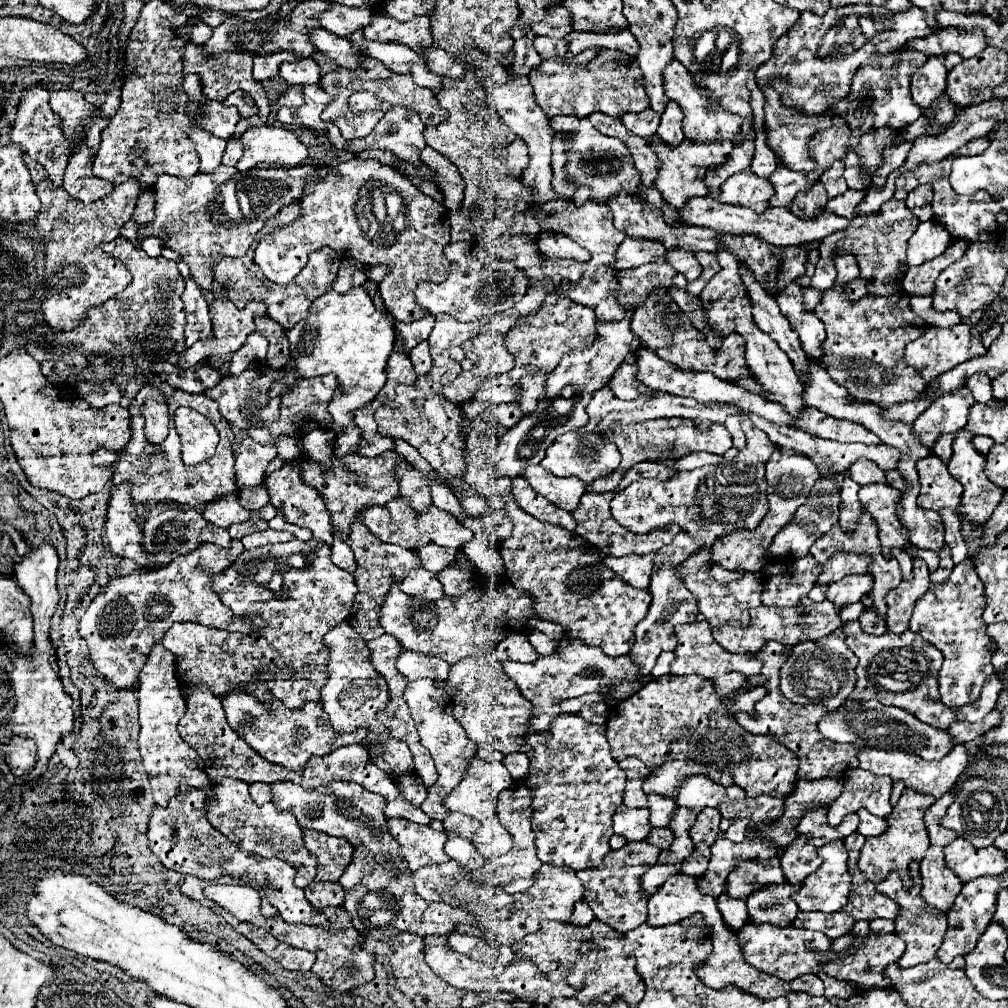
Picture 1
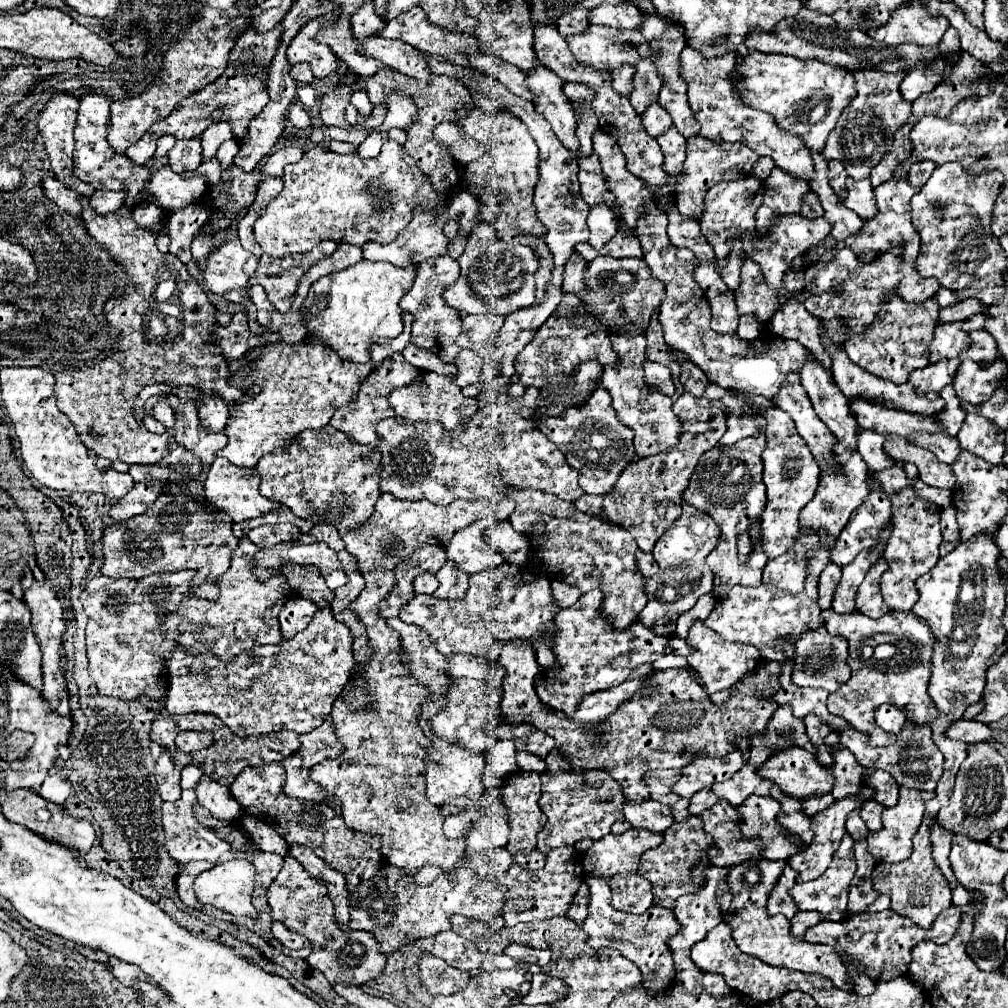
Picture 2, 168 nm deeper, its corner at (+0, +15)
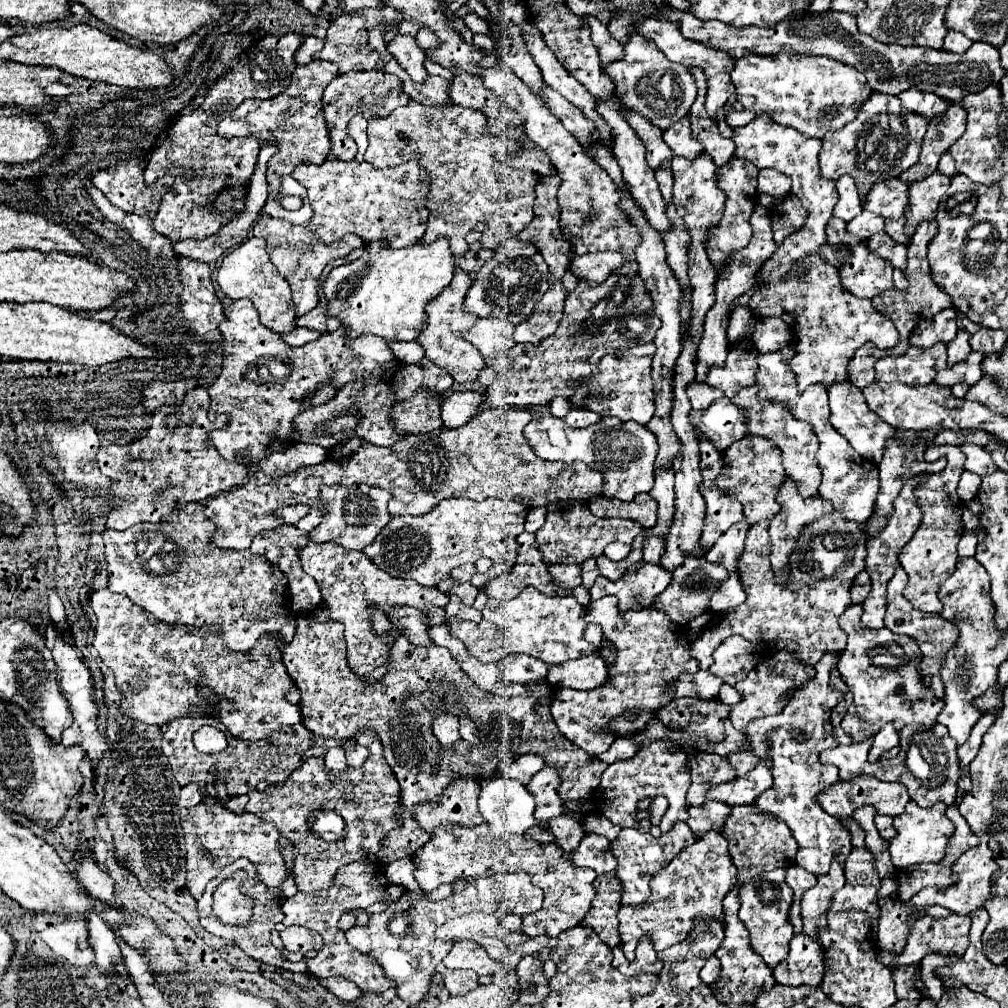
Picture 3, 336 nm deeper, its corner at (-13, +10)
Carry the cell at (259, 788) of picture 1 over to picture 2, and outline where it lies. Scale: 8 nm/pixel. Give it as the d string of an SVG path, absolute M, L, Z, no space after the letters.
M269 763L261 767L243 769L231 783L231 795L253 817L265 819L289 845L309 847L325 865L343 873L349 887L357 887L361 881L371 879L379 871L381 863L381 837L373 837L361 831L349 831L343 817L327 803L291 799L283 793L285 769L281 763Z

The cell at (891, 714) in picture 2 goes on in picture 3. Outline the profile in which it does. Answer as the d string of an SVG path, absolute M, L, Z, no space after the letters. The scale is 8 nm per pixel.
M888 722L888 724L880 730L880 734L878 734L878 736L874 736L872 754L868 756L868 758L870 758L870 762L874 762L874 760L878 758L878 754L882 754L882 752L886 752L886 750L890 750L890 748L898 746L898 742L900 742L900 734L898 734L898 730L894 728L894 724L890 724L890 722Z

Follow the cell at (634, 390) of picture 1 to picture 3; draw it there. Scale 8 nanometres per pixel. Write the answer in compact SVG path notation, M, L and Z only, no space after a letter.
M690 382L686 386L686 394L688 394L694 410L706 410L706 406L710 406L714 400L724 396L720 390L710 388L708 384L702 384L702 382Z

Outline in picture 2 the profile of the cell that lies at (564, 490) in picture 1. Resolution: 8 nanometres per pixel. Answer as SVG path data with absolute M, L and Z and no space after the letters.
M517 403L485 405L453 431L441 429L437 421L413 423L397 421L395 417L391 417L377 425L377 435L379 443L375 451L381 451L381 491L391 493L393 497L403 501L427 499L437 505L449 505L455 499L479 497L501 501L507 495L505 487L541 489L547 493L555 493L565 501L577 501L585 495L585 491L579 487L579 473L567 465L563 453L535 427L531 419L521 413L521 407Z

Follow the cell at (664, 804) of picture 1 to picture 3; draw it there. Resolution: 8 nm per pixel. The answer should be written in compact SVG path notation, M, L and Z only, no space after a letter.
M704 802L698 808L688 808L688 812L688 826L700 838L708 828L722 830L722 820L730 812L730 806L726 806L724 802Z

